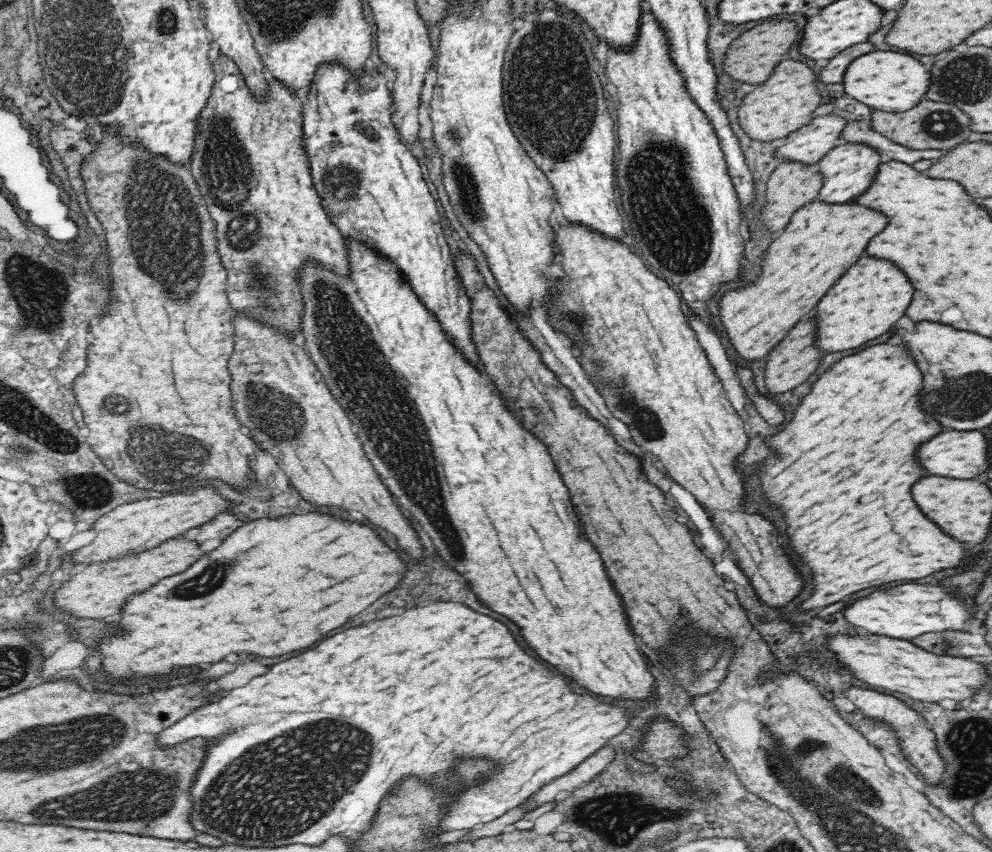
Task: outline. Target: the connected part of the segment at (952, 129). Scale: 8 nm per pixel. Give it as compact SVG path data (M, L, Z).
M924 100L908 112L872 111L872 129L888 139L910 149L949 150L966 142L974 133L970 128L970 116L952 104Z

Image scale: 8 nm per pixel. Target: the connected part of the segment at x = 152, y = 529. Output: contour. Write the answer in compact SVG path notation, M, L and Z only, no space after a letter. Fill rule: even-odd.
M207 484L200 485L200 488L191 494L167 493L166 496L160 498L144 499L117 506L95 520L91 528L96 530L96 538L90 544L74 551L71 560L77 564L90 565L114 560L124 554L150 550L168 539L176 538L191 528L212 520L225 508L228 508L228 500L218 495Z

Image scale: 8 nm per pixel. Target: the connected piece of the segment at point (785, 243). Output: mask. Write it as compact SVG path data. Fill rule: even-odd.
M815 199L797 209L762 255L761 276L744 287L726 291L719 300L722 326L738 356L748 361L765 358L838 278L864 256L870 238L886 226L888 218L882 212L852 201L834 204Z

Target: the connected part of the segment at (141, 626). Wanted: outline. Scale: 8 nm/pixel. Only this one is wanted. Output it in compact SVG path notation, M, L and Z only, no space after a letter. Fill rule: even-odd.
M304 514L304 516L288 516L288 518L280 518L280 520L270 520L270 518L260 518L248 524L244 524L232 532L221 545L209 553L204 553L198 562L194 562L188 567L186 572L169 576L153 584L144 592L131 594L124 602L122 610L122 618L118 622L118 632L114 630L112 634L104 636L96 650L100 654L102 660L102 674L114 678L114 680L130 680L134 676L140 678L148 678L148 676L168 676L174 670L186 668L186 666L198 666L198 664L216 664L222 658L226 658L232 652L248 652L248 654L256 654L256 656L264 656L264 658L272 658L272 656L282 656L286 652L292 650L302 650L302 648L310 648L314 642L322 640L330 630L342 626L346 620L350 620L352 616L364 612L368 606L372 606L382 594L390 592L404 576L406 572L406 564L404 560L390 550L388 546L382 544L382 540L378 538L378 534L364 526L364 524L352 524L352 522L342 522L336 518L330 518L326 514Z

